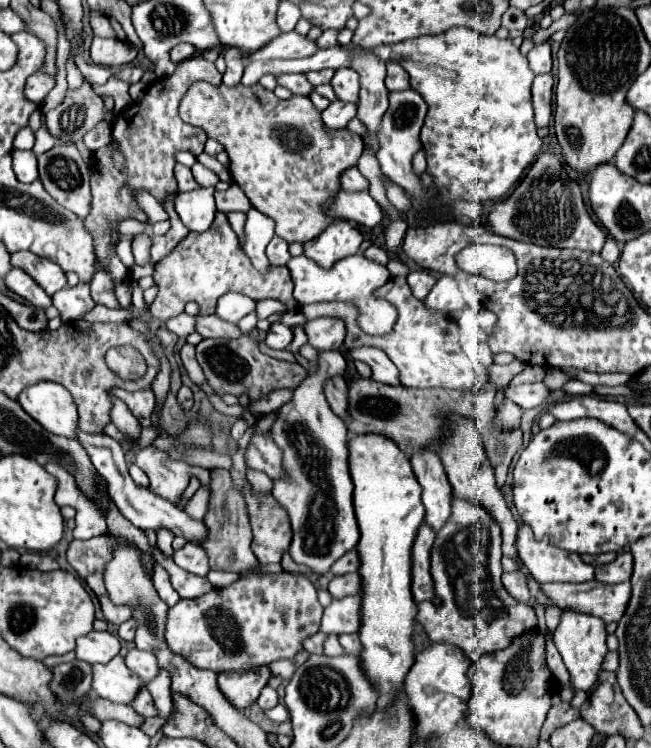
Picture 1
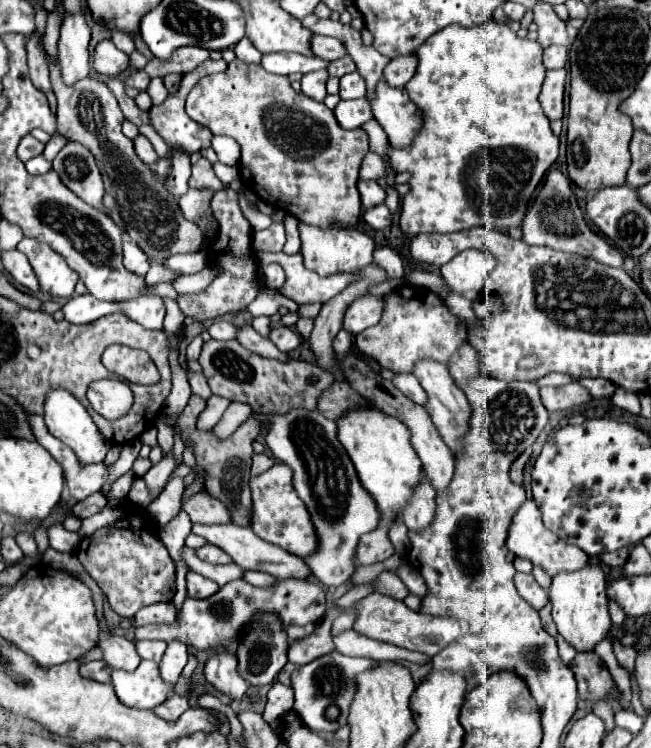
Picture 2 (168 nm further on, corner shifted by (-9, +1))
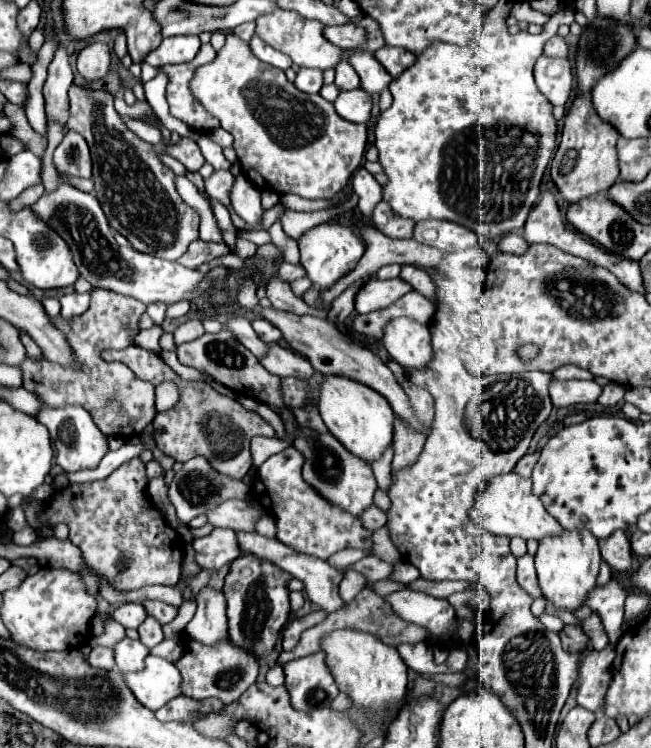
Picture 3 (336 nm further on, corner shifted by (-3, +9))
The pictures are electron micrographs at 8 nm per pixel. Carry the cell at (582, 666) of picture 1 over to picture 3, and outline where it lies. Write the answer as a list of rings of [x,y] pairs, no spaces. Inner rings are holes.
[[[562,529],[558,535],[550,535],[538,541],[538,551],[534,555],[534,561],[542,595],[550,599],[556,607],[574,611],[584,605],[588,591],[596,585],[596,575],[602,557],[598,551],[598,539],[590,535],[590,531]]]

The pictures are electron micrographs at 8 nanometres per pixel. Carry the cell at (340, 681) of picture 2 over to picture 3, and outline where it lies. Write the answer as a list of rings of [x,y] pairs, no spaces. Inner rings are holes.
[[[322,651],[286,663],[284,675],[292,705],[300,711],[330,707],[338,695],[338,685],[324,663]]]

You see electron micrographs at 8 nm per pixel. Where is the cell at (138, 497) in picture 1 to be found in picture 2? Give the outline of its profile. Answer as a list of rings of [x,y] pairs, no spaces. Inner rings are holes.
[[[194,523],[192,533],[204,537],[208,543],[224,549],[234,563],[238,563],[244,569],[254,569],[254,571],[266,571],[274,577],[296,577],[296,579],[306,579],[310,577],[310,569],[306,567],[304,559],[290,555],[288,551],[282,551],[280,547],[262,541],[250,527],[238,527],[234,523],[224,523],[224,525],[202,525]]]

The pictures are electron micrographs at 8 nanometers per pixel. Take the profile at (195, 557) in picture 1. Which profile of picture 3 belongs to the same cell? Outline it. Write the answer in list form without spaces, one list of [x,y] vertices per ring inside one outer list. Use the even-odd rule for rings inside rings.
[[[214,529],[210,535],[194,541],[196,561],[204,569],[220,569],[226,563],[232,563],[242,549],[238,547],[236,533],[232,529]]]

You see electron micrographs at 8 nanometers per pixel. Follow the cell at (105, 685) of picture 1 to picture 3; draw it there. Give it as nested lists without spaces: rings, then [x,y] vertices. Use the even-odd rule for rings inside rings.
[[[154,655],[146,659],[144,671],[124,675],[124,681],[134,691],[136,699],[152,711],[158,711],[162,705],[182,693],[180,679],[182,675],[174,663]]]

